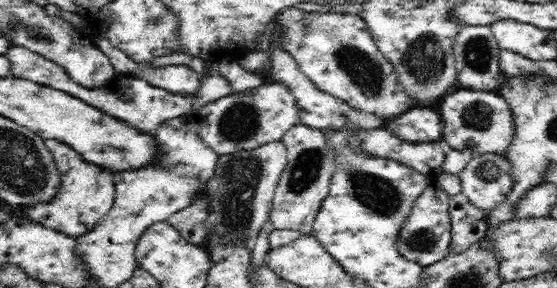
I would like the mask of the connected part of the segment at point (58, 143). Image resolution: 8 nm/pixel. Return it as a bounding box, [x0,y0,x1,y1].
[28,139,116,238]

